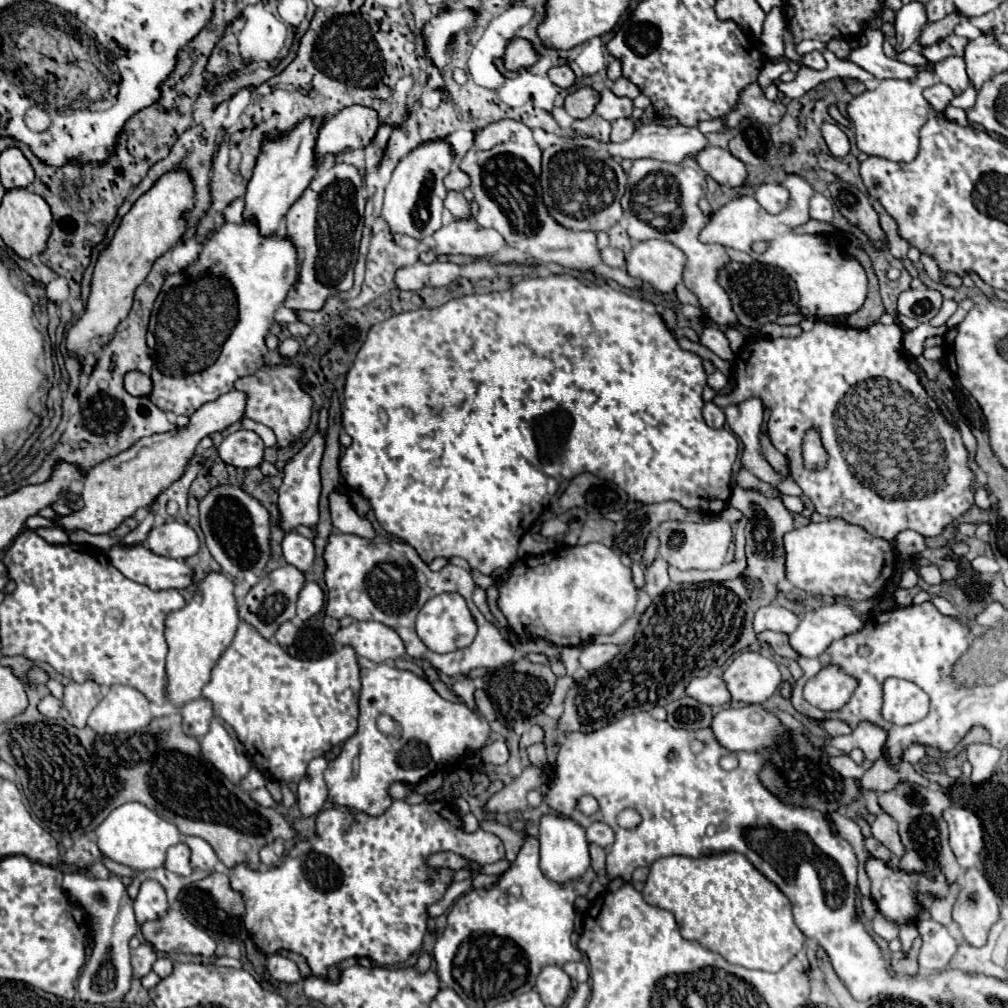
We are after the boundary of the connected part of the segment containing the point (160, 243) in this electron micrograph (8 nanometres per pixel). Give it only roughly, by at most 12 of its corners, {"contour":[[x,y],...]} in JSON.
{"contour":[[167,172],[97,258],[67,332],[83,360],[109,342],[153,262],[185,232],[187,172]]}

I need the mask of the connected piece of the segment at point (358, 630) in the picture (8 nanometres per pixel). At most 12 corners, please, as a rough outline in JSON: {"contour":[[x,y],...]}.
{"contour":[[353,622],[335,640],[377,664],[405,654],[381,622]]}

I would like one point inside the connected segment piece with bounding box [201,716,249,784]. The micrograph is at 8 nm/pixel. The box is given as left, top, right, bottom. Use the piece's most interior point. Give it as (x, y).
(217, 746)

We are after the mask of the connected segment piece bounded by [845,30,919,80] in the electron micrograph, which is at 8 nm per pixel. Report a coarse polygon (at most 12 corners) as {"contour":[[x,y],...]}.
{"contour":[[865,30],[869,44],[845,60],[875,78],[911,78],[919,70],[883,52],[885,36]]}

